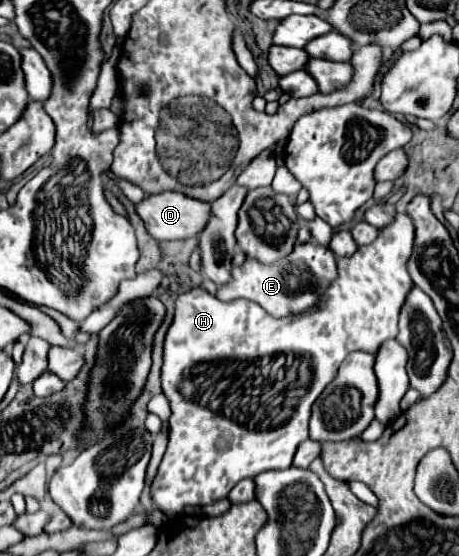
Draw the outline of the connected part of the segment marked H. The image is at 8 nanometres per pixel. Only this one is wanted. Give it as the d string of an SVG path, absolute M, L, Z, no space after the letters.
M398 213L396 221L384 229L380 229L380 235L374 243L360 247L352 257L338 257L338 277L334 281L332 287L328 287L328 291L324 291L322 299L318 299L318 303L294 317L284 317L284 319L272 319L260 305L248 301L248 299L236 299L230 303L222 303L220 299L216 299L214 295L210 295L204 287L194 287L186 293L182 293L176 299L176 311L174 311L174 321L168 327L166 339L164 339L164 365L162 365L162 391L170 401L172 407L172 415L170 415L170 437L168 437L168 449L164 453L164 459L160 463L158 475L152 483L152 501L154 505L168 517L176 517L184 511L186 505L210 505L222 497L226 497L232 487L246 479L246 477L256 477L260 471L270 471L270 469L284 469L284 467L292 467L292 459L296 455L296 447L308 439L308 419L312 415L312 403L320 397L320 393L324 391L324 387L336 377L340 363L344 361L344 357L356 349L368 351L368 353L376 353L380 349L380 345L388 339L396 339L396 323L400 317L400 307L404 307L404 299L408 297L408 291L412 291L414 283L412 277L408 275L408 259L414 251L415 237L414 223L410 219L408 213Z

